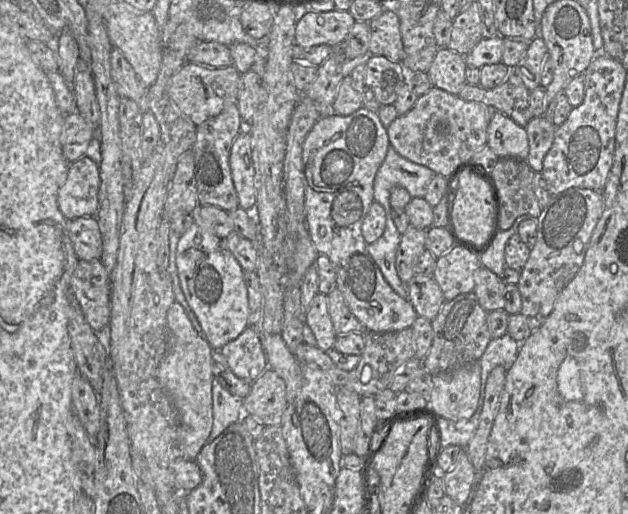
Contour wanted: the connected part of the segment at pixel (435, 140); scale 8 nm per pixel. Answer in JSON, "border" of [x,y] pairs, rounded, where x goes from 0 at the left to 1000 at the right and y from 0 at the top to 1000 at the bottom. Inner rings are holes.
{"border":[[[688,167],[678,183],[666,189],[659,208],[651,218],[635,224],[616,247],[616,261],[621,284],[640,305],[678,323],[694,339],[717,344],[736,319],[750,311],[761,292],[775,282],[775,253],[782,226],[783,214],[775,206],[756,196],[742,196],[729,185]]]}

